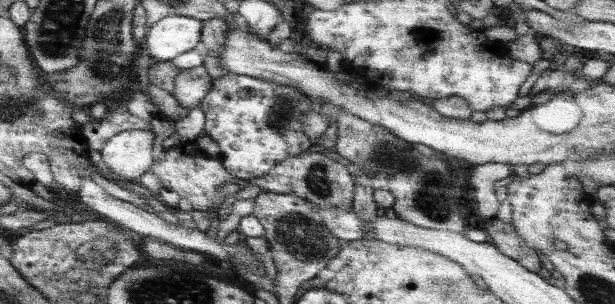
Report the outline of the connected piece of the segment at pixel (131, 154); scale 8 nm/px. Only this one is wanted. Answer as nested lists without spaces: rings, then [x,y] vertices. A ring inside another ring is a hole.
[[[132,129],[116,133],[111,139],[108,139],[100,151],[103,163],[107,164],[111,173],[115,173],[119,179],[139,182],[143,173],[148,171],[154,163],[151,151],[155,141],[155,132],[153,130]]]

